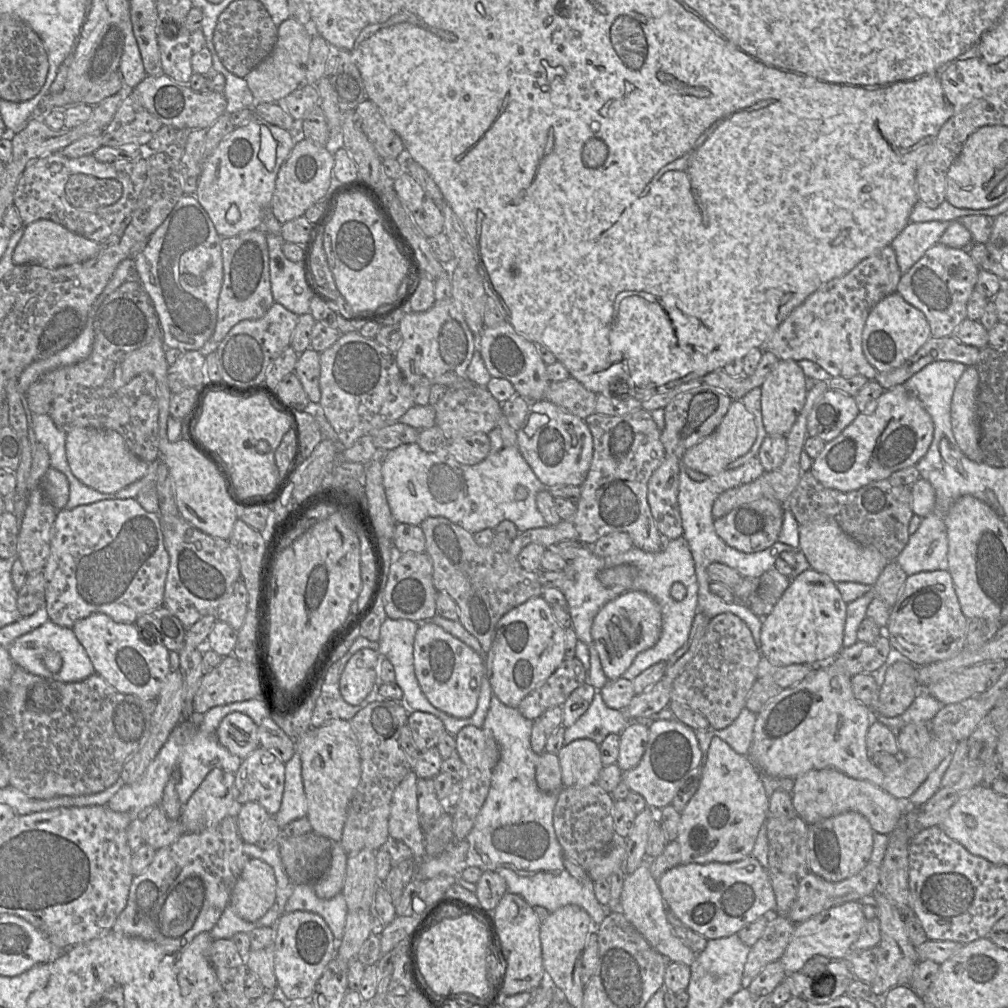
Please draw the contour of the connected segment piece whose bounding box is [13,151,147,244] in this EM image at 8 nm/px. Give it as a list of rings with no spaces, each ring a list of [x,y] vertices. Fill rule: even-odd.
[[[60,151],[39,157],[30,162],[20,176],[14,193],[13,204],[19,212],[24,226],[39,219],[52,220],[71,232],[99,244],[117,232],[123,221],[136,206],[147,176],[147,161],[144,158],[133,161],[100,162],[93,154],[79,158],[68,158]],[[82,173],[96,178],[118,180],[123,187],[121,198],[114,204],[82,211],[67,200],[65,185],[72,174]]]

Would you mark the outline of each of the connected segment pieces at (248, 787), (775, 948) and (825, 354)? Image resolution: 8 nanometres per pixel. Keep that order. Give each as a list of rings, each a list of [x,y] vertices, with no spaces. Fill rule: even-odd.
[[[257,747],[242,759],[235,773],[235,805],[257,802],[271,816],[275,816],[282,803],[285,785],[285,763],[269,750]]]
[[[786,915],[770,916],[760,939],[748,954],[742,976],[743,988],[748,988],[767,965],[782,957],[794,932],[795,924]]]
[[[891,245],[885,246],[877,250],[876,252],[872,253],[870,256],[863,259],[847,274],[841,277],[832,279],[828,281],[827,283],[823,284],[815,292],[809,295],[802,304],[797,306],[795,309],[793,309],[792,312],[777,327],[777,329],[774,331],[771,337],[767,340],[765,345],[762,348],[759,348],[759,349],[762,349],[762,355],[764,351],[769,351],[769,352],[772,352],[774,355],[776,355],[776,357],[779,360],[794,360],[796,362],[800,360],[804,360],[804,359],[810,360],[820,365],[832,377],[837,377],[837,376],[852,377],[856,375],[861,375],[861,376],[866,377],[869,380],[874,380],[876,375],[878,374],[878,371],[869,363],[866,356],[864,355],[864,352],[862,349],[863,329],[864,329],[866,320],[868,318],[868,315],[870,311],[874,308],[874,306],[878,304],[881,300],[883,300],[885,297],[893,293],[898,293],[897,286],[898,286],[901,276],[902,276],[902,273],[900,272],[900,269],[896,260],[896,255]]]

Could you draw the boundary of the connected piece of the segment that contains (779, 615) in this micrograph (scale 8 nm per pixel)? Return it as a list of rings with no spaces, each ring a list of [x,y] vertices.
[[[809,568],[791,582],[773,610],[763,617],[761,654],[775,666],[809,664],[817,667],[834,659],[843,648],[847,603],[826,574]]]

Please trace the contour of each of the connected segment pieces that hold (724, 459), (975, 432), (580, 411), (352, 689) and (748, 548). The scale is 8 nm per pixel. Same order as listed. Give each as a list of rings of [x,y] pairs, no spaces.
[[[741,400],[732,401],[728,412],[713,433],[698,444],[689,448],[682,457],[685,467],[699,471],[707,476],[715,476],[725,470],[737,458],[745,455],[757,438],[754,415],[749,412]]]
[[[967,367],[953,393],[951,424],[954,438],[963,454],[972,461],[983,462],[979,447],[978,385],[979,376],[976,367]]]
[[[570,376],[562,381],[552,381],[544,394],[544,399],[582,420],[596,413],[594,392],[586,389],[578,380]]]
[[[362,648],[349,659],[340,678],[340,692],[348,704],[360,705],[370,694],[379,678],[381,657],[375,650]]]
[[[818,381],[808,391],[805,404],[791,430],[786,435],[787,453],[782,465],[773,471],[764,472],[754,481],[728,489],[715,500],[712,508],[714,527],[717,535],[729,546],[745,552],[762,551],[778,541],[784,514],[784,504],[797,487],[802,470],[801,452],[807,439],[807,420],[816,401],[829,389],[828,381]]]

